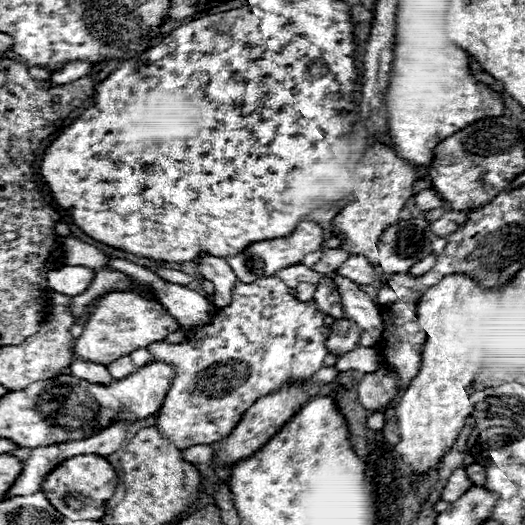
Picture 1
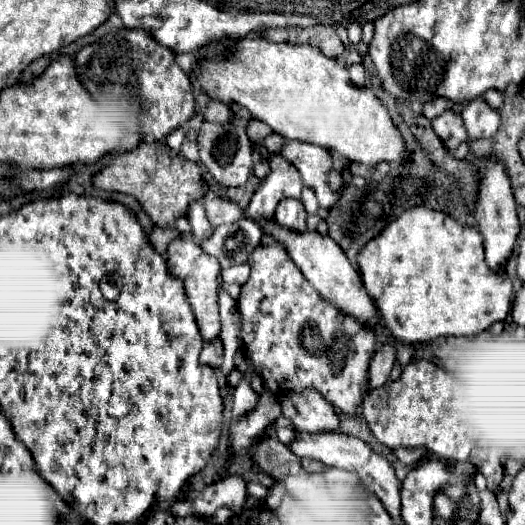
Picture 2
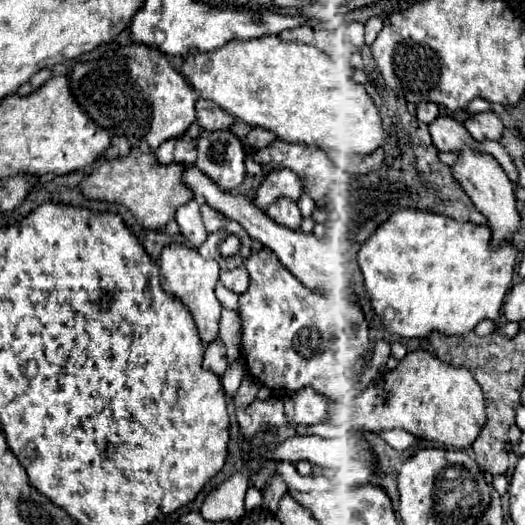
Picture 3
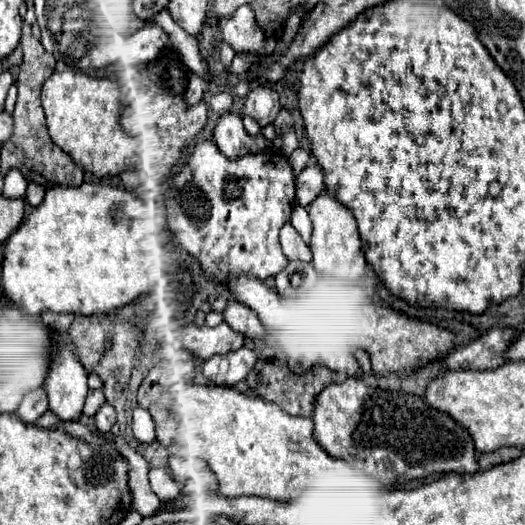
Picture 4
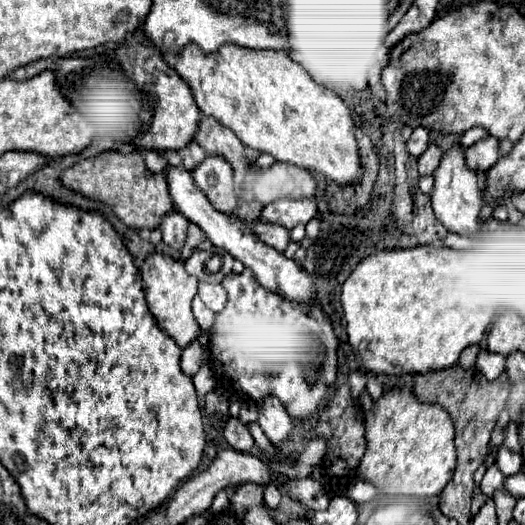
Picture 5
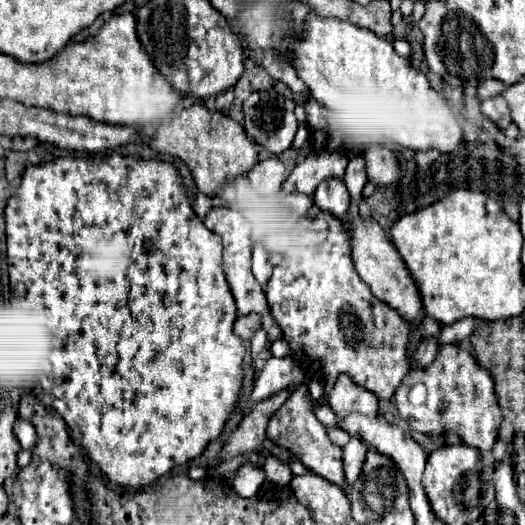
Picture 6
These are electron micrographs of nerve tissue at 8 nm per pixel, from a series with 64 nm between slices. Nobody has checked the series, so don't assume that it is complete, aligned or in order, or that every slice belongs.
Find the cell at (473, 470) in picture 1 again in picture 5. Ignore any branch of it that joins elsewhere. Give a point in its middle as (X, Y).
(419, 143)

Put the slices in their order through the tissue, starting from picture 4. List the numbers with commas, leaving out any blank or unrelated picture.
4, 5, 3, 2, 6, 1

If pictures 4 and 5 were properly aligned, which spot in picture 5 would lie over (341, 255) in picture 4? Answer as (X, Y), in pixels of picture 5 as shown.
(163, 279)

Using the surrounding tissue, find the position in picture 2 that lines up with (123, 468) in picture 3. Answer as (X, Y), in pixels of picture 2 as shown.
(123, 458)

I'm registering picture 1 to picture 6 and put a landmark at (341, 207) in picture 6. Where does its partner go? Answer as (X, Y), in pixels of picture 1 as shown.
(340, 344)

